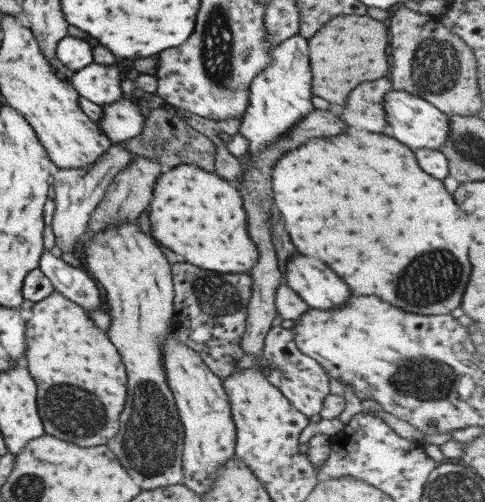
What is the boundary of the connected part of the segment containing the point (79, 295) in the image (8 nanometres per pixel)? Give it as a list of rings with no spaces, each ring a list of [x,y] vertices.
[[[44,250],[40,269],[52,282],[55,292],[63,294],[67,300],[75,301],[86,311],[101,310],[105,304],[101,300],[101,290],[97,282],[90,278],[84,267],[66,264],[54,251]]]

